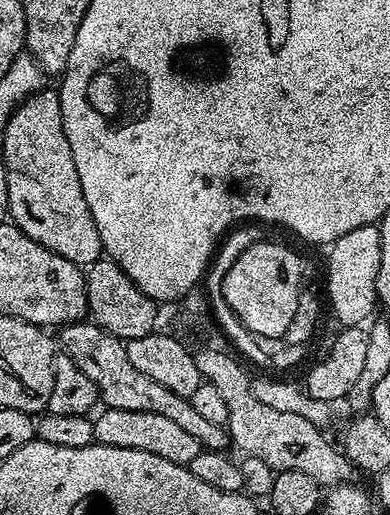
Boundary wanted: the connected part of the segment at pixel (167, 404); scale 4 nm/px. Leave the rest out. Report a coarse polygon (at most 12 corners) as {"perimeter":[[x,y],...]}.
{"perimeter":[[90,320],[58,330],[62,352],[106,408],[178,423],[203,449],[229,434],[190,399],[141,375],[120,338]]}

